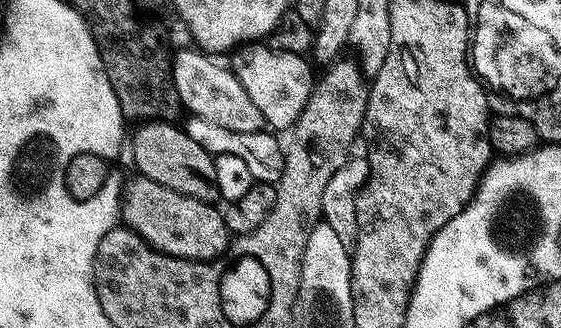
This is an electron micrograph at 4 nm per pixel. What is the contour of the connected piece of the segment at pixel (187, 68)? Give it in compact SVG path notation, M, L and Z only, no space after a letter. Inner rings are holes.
M201 49L194 51L174 51L174 84L183 108L190 115L204 117L204 121L212 121L212 125L221 125L223 129L232 129L232 133L256 133L263 130L260 109L248 97L244 85L230 70L229 66L218 64L217 58L211 57Z

